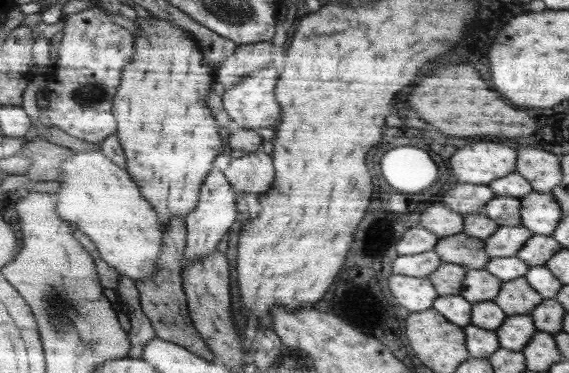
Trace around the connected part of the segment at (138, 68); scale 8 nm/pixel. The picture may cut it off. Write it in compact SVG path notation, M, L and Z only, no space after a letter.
M154 16L151 19L138 17L135 22L141 30L137 35L137 57L133 57L133 65L125 69L125 81L121 83L121 93L117 93L117 105L112 105L113 109L117 109L116 121L121 121L121 133L116 135L124 149L128 173L133 175L144 197L167 227L173 217L185 219L196 208L200 188L212 171L217 156L223 154L223 143L217 131L216 117L205 103L211 79L205 69L207 61L195 45L197 37L179 25L155 19Z

